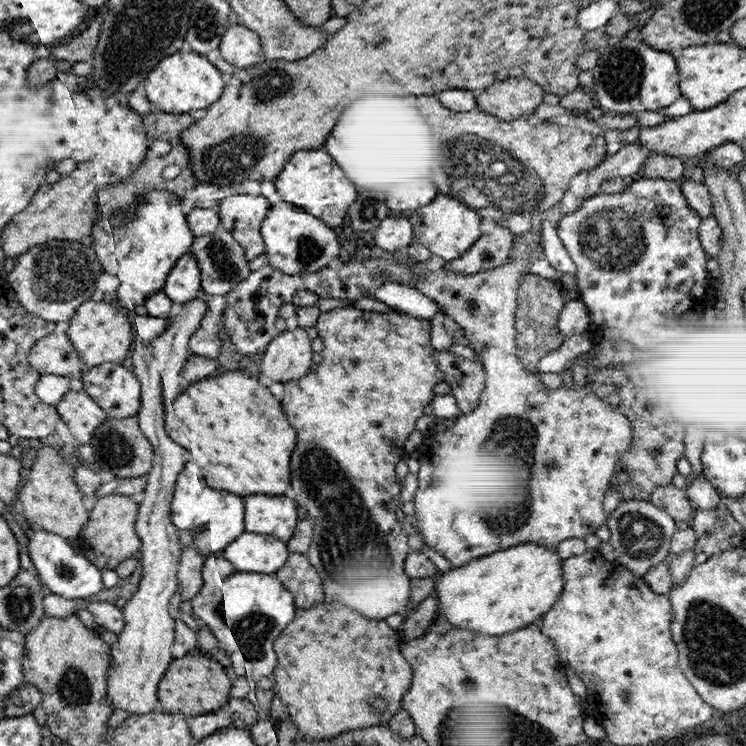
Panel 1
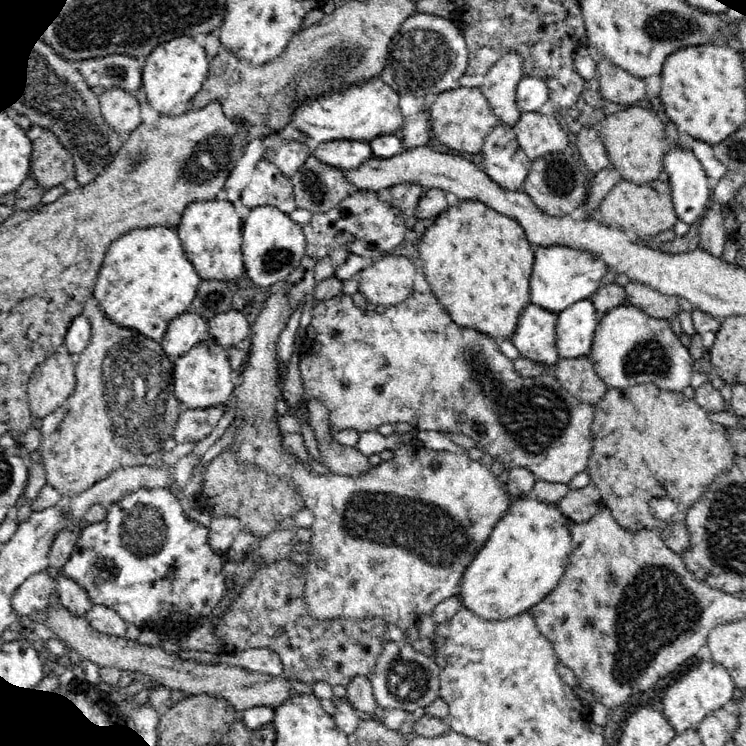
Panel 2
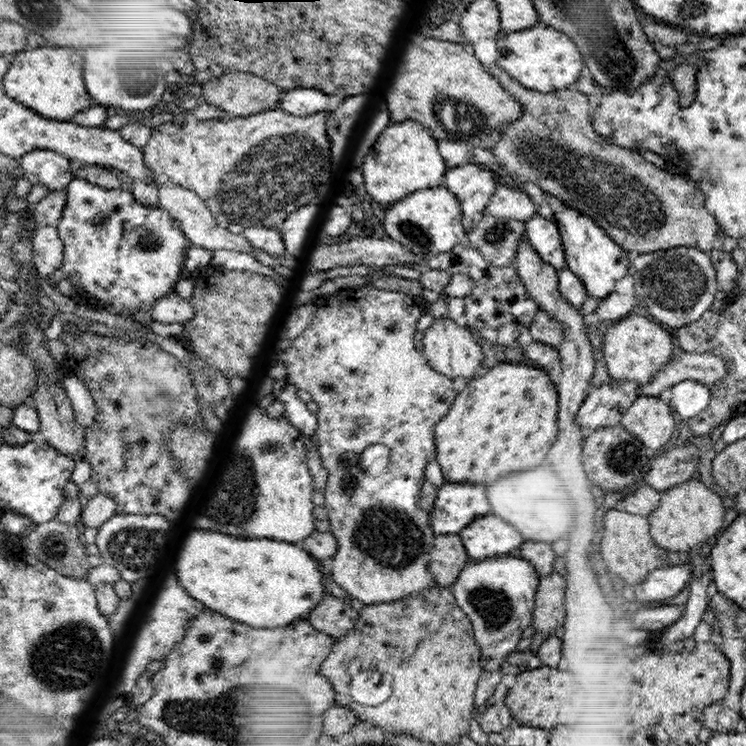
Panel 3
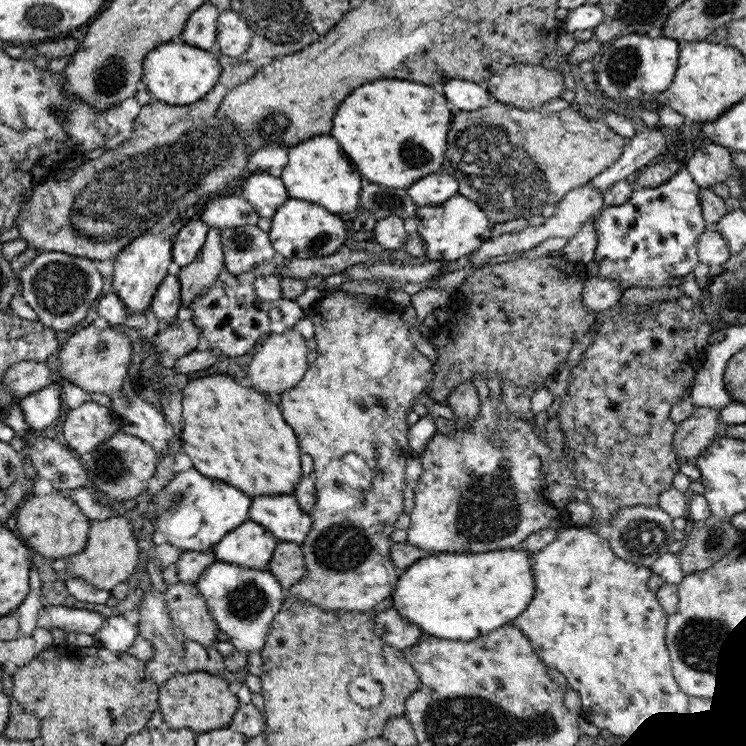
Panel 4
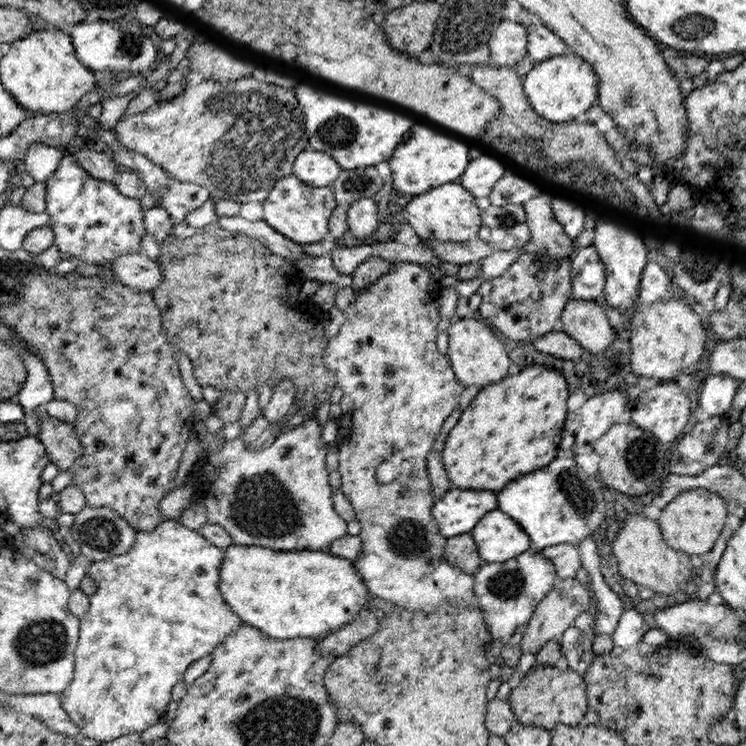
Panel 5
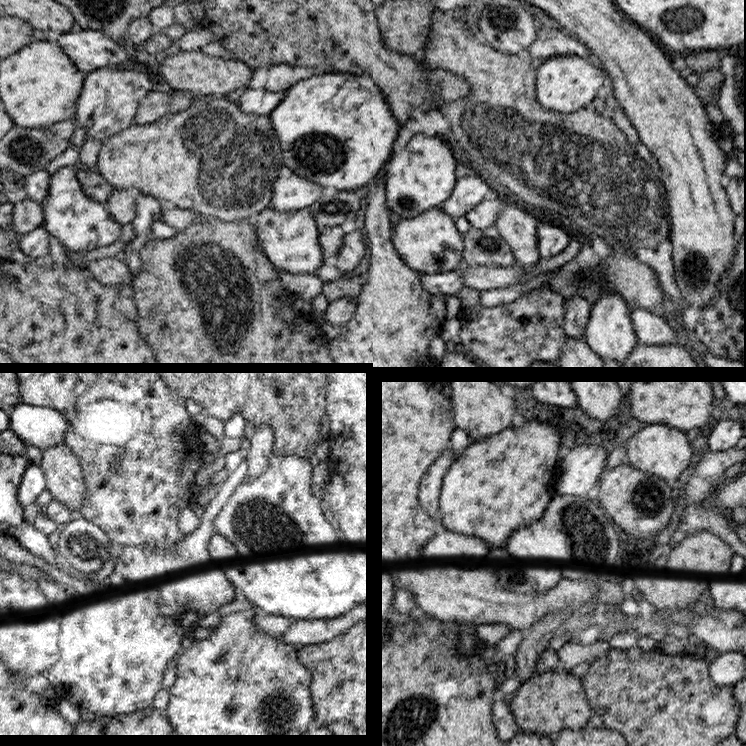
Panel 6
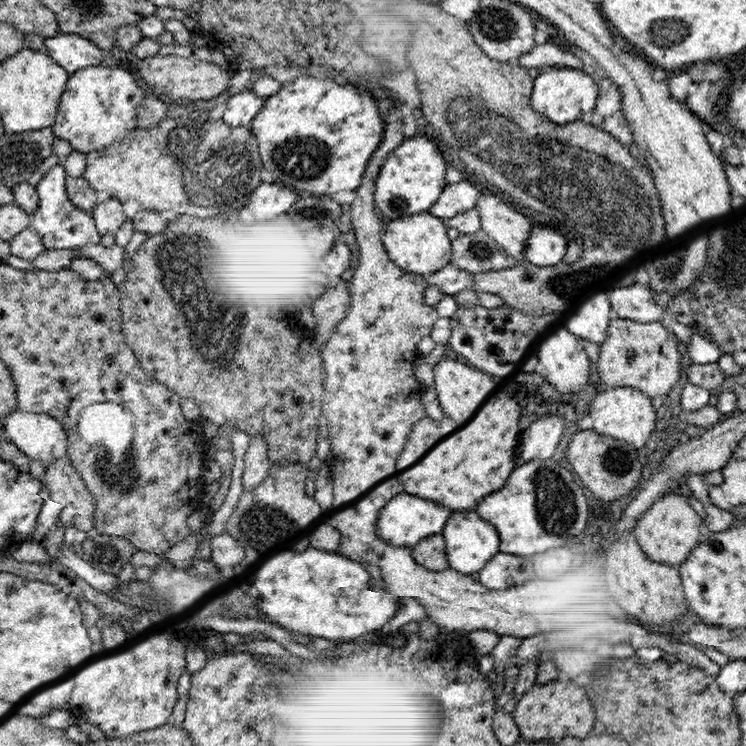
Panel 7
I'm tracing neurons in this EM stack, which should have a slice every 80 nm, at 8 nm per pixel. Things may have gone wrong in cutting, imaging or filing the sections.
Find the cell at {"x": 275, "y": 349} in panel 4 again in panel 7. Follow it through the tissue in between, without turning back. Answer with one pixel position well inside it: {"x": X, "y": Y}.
{"x": 471, "y": 400}

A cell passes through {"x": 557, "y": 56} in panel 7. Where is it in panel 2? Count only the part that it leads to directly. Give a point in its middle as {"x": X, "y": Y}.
{"x": 123, "y": 70}

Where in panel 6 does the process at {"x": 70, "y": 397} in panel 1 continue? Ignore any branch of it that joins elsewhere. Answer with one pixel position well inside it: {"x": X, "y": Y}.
{"x": 664, "y": 450}

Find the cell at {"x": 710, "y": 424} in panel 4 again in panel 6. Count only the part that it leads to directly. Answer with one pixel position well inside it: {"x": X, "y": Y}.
{"x": 65, "y": 477}

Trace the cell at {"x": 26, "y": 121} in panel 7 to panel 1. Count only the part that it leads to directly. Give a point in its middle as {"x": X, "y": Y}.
{"x": 707, "y": 75}

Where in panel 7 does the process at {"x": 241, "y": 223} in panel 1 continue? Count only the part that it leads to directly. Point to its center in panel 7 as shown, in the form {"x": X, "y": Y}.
{"x": 460, "y": 198}

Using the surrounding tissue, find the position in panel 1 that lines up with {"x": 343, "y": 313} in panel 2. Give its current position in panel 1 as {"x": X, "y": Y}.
{"x": 334, "y": 336}

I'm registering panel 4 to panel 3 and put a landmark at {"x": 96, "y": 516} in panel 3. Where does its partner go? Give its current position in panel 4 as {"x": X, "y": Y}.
{"x": 672, "y": 505}

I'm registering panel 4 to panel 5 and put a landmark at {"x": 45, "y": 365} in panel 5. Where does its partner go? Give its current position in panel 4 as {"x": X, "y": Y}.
{"x": 702, "y": 370}

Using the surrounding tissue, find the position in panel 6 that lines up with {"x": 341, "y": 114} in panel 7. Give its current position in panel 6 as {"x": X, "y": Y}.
{"x": 352, "y": 108}

